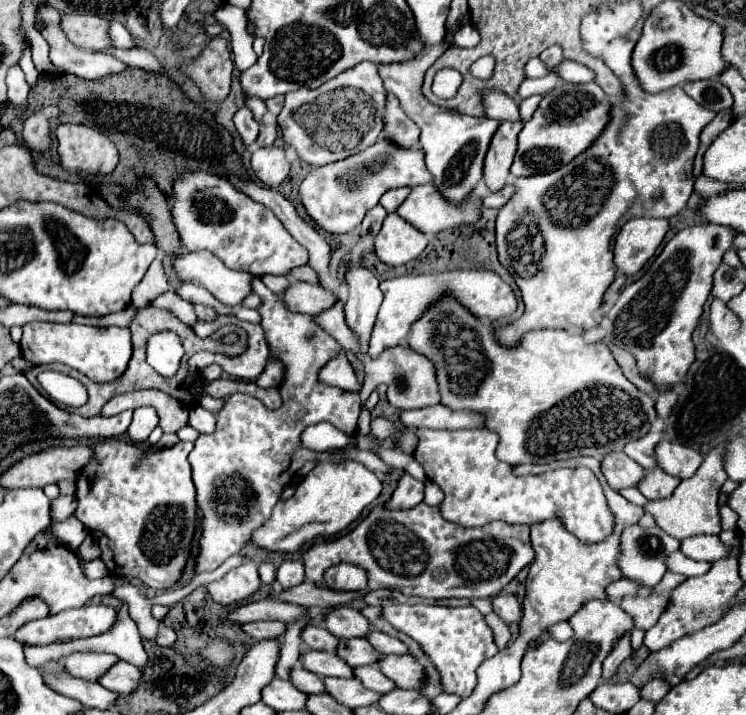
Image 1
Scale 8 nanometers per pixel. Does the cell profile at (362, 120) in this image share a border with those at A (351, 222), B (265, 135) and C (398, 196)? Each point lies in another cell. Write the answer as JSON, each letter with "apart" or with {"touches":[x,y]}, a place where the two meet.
{"A":{"touches":[353,154]},"B":{"touches":[277,127]},"C":"apart"}

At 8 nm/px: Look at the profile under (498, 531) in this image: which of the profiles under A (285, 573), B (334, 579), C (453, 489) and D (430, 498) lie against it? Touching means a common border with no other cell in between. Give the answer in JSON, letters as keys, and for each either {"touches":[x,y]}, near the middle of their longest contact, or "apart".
{"A":{"touches":[304,570]},"B":{"touches":[351,563]},"C":{"touches":[479,526]},"D":{"touches":[429,504]}}

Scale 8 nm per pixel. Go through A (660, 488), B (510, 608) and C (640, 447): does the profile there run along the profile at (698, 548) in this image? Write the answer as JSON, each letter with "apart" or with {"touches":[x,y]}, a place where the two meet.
{"A":"apart","B":"apart","C":"apart"}

